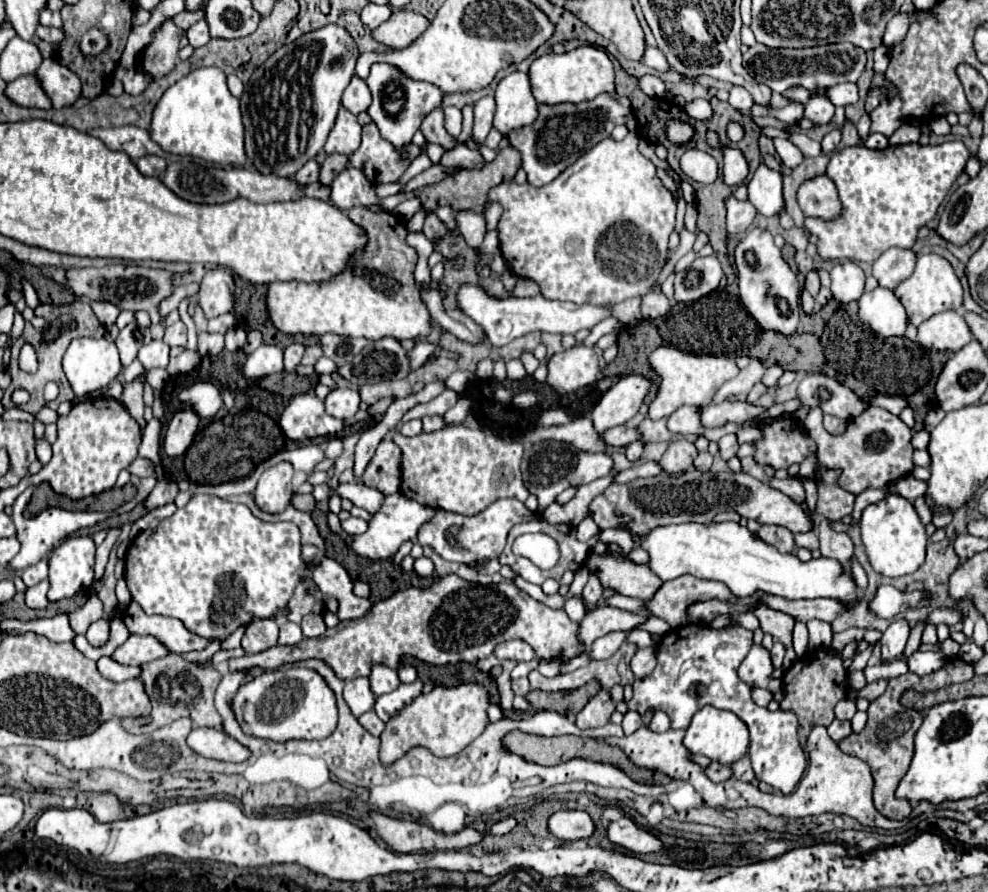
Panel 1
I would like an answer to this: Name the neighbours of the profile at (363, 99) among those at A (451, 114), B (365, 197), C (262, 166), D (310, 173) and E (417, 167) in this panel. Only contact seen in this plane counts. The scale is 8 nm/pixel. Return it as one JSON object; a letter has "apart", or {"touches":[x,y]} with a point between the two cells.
{"A":"apart","B":"apart","C":{"touches":[344,90]},"D":"apart","E":"apart"}

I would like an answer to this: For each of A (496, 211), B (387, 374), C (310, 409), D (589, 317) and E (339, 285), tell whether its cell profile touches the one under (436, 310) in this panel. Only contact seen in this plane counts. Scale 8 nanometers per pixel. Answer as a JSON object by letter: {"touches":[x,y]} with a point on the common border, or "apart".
{"A":"apart","B":"apart","C":"apart","D":{"touches":[474,321]},"E":{"touches":[425,304]}}

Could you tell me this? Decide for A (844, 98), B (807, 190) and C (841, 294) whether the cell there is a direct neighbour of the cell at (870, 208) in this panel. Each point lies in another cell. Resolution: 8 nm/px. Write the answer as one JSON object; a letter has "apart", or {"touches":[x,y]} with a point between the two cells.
{"A":"apart","B":{"touches":[839,201]},"C":{"touches":[848,259]}}

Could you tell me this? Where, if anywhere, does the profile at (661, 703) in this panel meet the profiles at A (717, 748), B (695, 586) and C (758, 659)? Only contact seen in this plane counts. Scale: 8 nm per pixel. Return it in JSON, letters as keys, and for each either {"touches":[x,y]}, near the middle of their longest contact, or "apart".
{"A":{"touches":[730,712]},"B":{"touches":[679,627]},"C":{"touches":[738,669]}}

